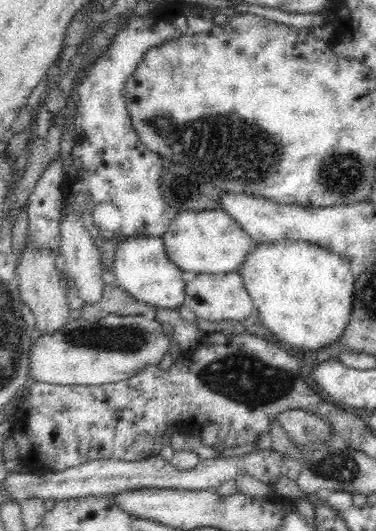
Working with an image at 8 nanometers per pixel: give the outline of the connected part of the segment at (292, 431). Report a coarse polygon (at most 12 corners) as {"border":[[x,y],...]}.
{"border":[[304,409],[275,417],[308,453],[329,442],[331,426]]}

